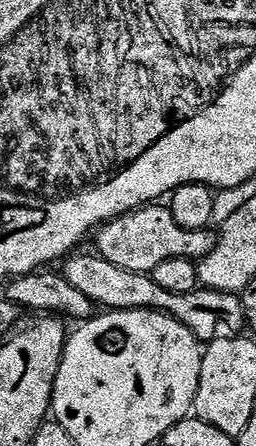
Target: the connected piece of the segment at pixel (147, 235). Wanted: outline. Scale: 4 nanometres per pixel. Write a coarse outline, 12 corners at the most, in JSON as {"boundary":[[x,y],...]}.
{"boundary":[[149,203],[95,230],[114,267],[151,274],[166,259],[201,262],[211,228],[178,227]]}

